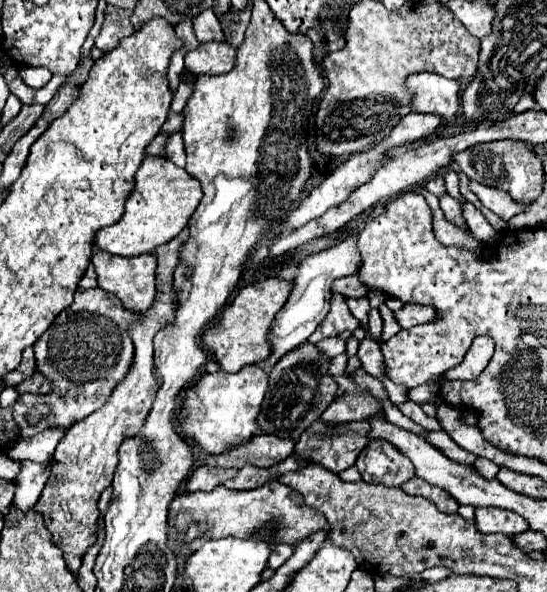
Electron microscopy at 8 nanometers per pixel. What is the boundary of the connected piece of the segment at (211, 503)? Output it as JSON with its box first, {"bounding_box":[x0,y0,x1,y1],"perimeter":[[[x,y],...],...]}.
{"bounding_box":[169,481,329,545],"perimeter":[[[269,481],[263,487],[251,489],[251,491],[231,491],[223,485],[215,487],[209,493],[197,491],[197,493],[183,493],[177,495],[169,505],[169,527],[183,533],[189,525],[205,525],[207,531],[197,541],[209,541],[209,539],[223,539],[223,537],[249,537],[251,531],[257,531],[265,523],[277,523],[275,543],[289,543],[297,545],[297,541],[305,539],[307,535],[323,529],[329,531],[329,523],[323,517],[323,513],[311,509],[305,505],[303,495],[299,491],[293,491],[291,487]]]}

